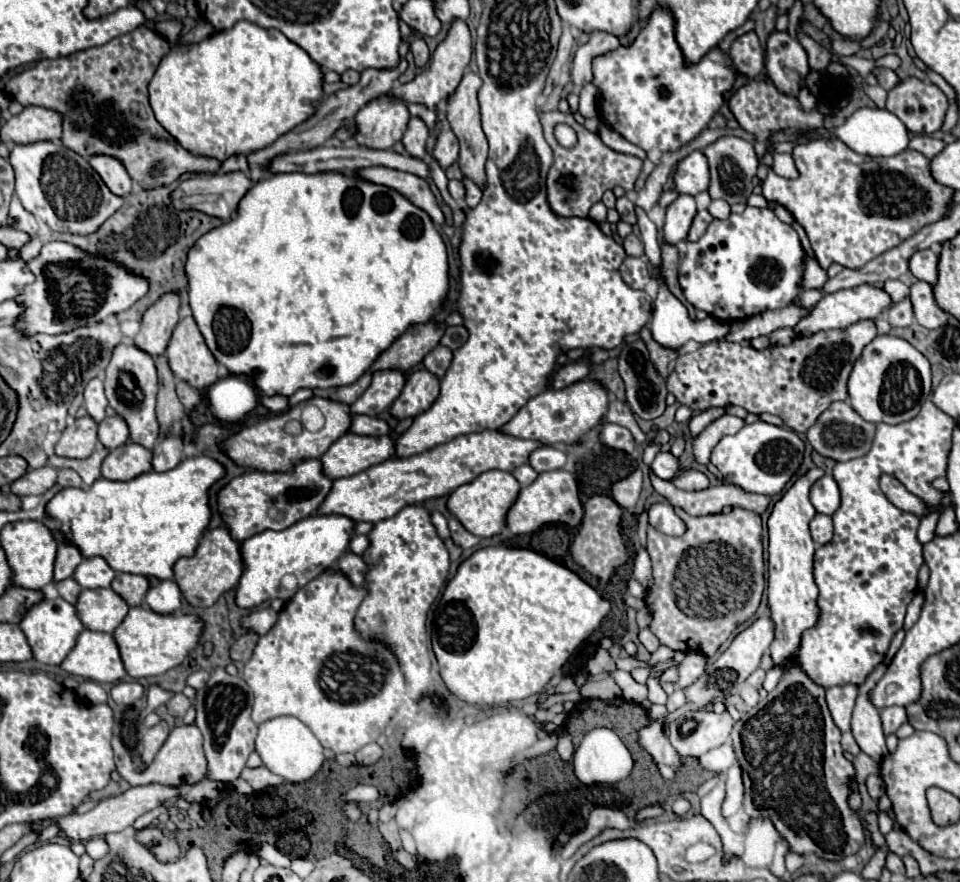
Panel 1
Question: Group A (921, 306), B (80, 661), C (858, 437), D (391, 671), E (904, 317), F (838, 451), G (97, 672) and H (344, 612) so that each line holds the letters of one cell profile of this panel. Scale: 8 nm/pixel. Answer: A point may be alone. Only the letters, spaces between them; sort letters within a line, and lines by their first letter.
A
B G
C F
D H
E

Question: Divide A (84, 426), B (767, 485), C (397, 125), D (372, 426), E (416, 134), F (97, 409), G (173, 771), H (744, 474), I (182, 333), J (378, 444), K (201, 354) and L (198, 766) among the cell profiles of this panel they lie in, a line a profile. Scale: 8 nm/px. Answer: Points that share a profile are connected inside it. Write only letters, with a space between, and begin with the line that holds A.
A
B H
C
D
E
F
G L
I K
J

